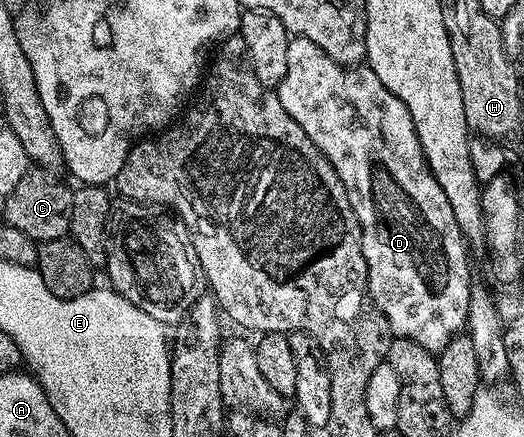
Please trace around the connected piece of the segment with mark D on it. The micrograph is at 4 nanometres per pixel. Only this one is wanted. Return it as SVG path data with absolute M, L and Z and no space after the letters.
M296 35L287 40L285 73L283 79L277 84L277 90L279 90L277 91L277 98L281 101L285 113L289 113L289 117L293 121L297 121L297 125L301 125L301 129L305 129L307 138L311 139L317 150L331 162L331 168L337 173L339 180L343 182L343 188L349 197L349 205L359 222L363 245L363 263L367 272L367 289L372 303L386 317L390 334L413 341L417 345L424 347L426 351L440 352L454 335L462 332L467 326L467 310L469 309L473 279L471 279L470 269L467 268L466 249L468 250L468 248L465 246L465 240L459 233L459 226L453 217L449 199L445 197L441 185L437 185L433 173L427 167L423 150L417 141L415 126L409 117L409 109L405 109L402 101L393 93L389 93L389 89L385 89L385 85L381 85L377 73L373 73L370 67L351 65L345 68L342 63L334 63L322 49L317 45L313 45L313 41L309 41L303 35Z

